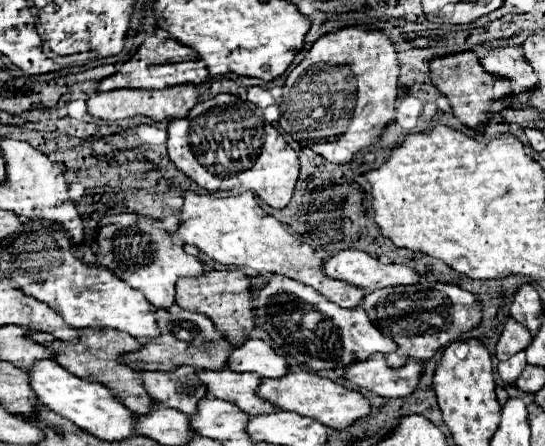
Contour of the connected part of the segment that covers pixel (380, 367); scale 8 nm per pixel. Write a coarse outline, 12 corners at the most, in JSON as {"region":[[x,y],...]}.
{"region":[[382,354],[348,366],[344,378],[372,394],[414,392],[422,366],[386,366]]}

